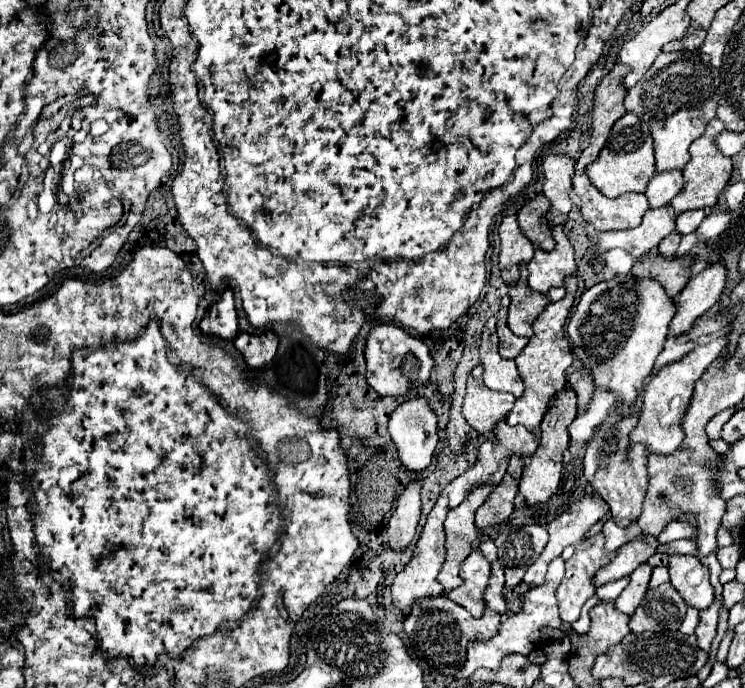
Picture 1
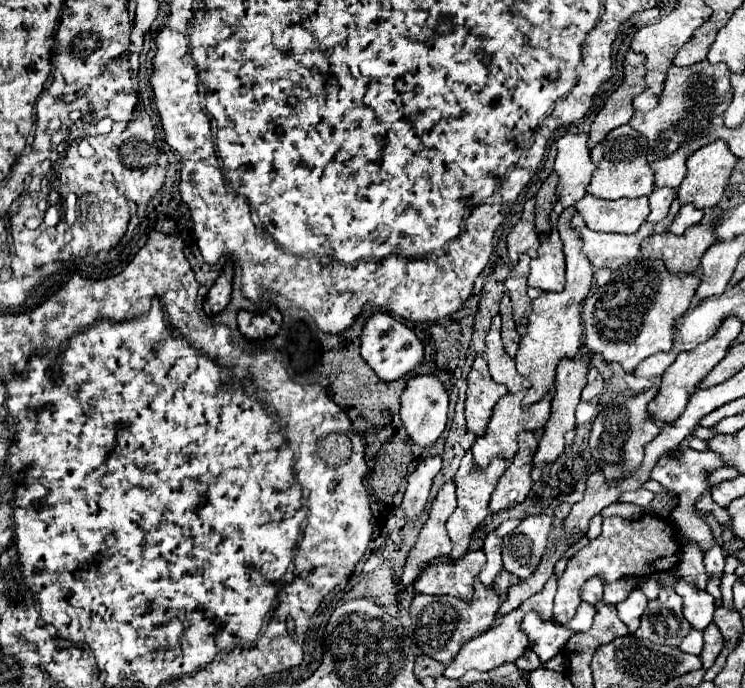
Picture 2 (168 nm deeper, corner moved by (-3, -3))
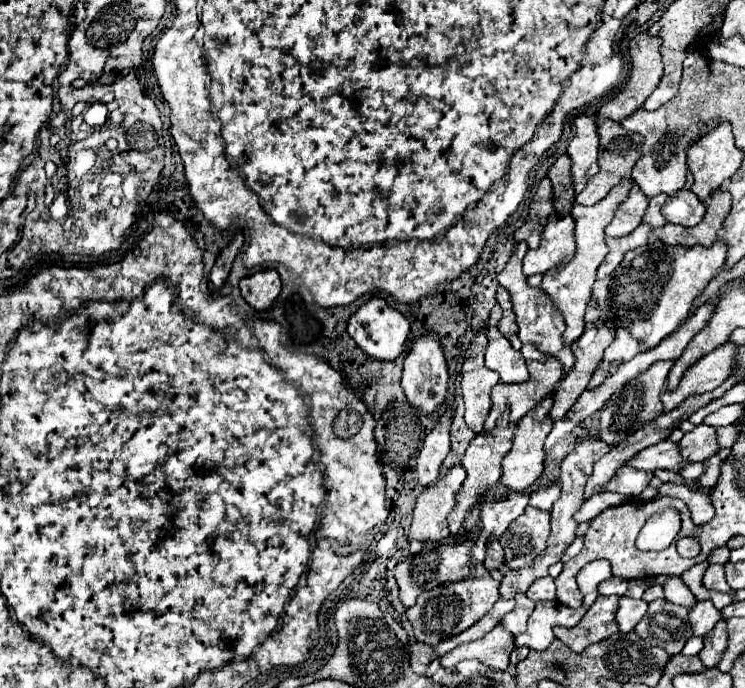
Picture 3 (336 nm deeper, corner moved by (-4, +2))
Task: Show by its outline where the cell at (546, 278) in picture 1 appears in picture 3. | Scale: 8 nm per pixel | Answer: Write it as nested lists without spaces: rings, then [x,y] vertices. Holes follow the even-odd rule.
[[[560,213],[550,215],[538,249],[528,249],[524,255],[524,275],[530,277],[536,273],[546,273],[548,269],[572,259],[574,251],[574,219]]]

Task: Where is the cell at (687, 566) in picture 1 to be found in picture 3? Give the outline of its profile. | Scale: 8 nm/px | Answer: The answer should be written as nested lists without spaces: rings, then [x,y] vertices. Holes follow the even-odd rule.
[[[698,601],[696,607],[690,609],[690,623],[696,637],[708,635],[718,621],[720,621],[720,611],[710,601]]]

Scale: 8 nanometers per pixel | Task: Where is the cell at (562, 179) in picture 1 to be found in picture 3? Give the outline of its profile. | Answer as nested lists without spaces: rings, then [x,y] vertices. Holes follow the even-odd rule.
[[[580,115],[576,119],[576,137],[568,145],[572,159],[574,191],[580,193],[588,179],[598,173],[598,125],[594,115]]]

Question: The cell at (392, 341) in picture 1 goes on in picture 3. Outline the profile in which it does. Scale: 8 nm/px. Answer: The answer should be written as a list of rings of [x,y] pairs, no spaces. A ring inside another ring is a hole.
[[[370,297],[350,319],[348,319],[348,327],[346,327],[348,335],[358,343],[358,347],[370,355],[372,359],[380,359],[380,361],[394,361],[402,349],[404,343],[408,339],[410,333],[410,323],[406,321],[406,317],[390,307],[382,297]]]

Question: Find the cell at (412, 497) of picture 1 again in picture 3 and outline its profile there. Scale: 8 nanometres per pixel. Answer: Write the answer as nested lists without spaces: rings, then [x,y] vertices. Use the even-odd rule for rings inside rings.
[[[448,409],[440,415],[438,425],[426,435],[424,447],[416,459],[416,471],[418,471],[418,483],[422,487],[436,481],[440,465],[444,457],[450,451],[450,425],[452,425],[454,409]]]

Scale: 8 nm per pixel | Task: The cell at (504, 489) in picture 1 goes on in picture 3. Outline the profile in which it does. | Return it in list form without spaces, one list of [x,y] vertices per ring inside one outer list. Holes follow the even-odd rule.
[[[552,395],[544,397],[532,411],[528,411],[518,423],[516,423],[516,433],[514,433],[514,443],[508,455],[502,461],[502,483],[512,489],[512,491],[524,491],[528,489],[544,471],[544,441],[548,433],[552,431],[554,421],[550,419],[550,409],[552,409]]]

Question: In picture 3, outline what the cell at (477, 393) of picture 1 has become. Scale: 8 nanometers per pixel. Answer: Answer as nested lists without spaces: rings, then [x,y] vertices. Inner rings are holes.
[[[480,329],[464,353],[462,381],[460,381],[466,403],[464,419],[474,433],[480,433],[484,429],[484,421],[490,411],[490,391],[500,381],[496,371],[486,369],[484,351],[486,351],[486,333]]]

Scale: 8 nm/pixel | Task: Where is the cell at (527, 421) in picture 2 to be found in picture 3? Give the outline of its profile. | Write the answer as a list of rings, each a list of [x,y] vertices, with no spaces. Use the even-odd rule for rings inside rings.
[[[546,355],[546,361],[528,361],[530,379],[516,385],[498,383],[492,389],[492,409],[486,419],[484,431],[492,431],[496,419],[504,413],[504,407],[510,407],[512,423],[518,423],[526,411],[536,407],[536,403],[548,397],[556,383],[562,379],[562,363],[554,355]]]

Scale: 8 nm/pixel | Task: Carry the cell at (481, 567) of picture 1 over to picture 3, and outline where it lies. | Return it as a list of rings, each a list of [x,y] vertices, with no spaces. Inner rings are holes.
[[[428,541],[416,555],[410,555],[406,561],[398,563],[394,569],[394,577],[400,587],[402,605],[408,609],[416,603],[416,597],[422,591],[444,585],[444,583],[452,583],[456,579],[464,579],[464,575],[468,575],[470,549],[472,549],[472,541],[464,541],[464,543],[432,543],[432,541]]]

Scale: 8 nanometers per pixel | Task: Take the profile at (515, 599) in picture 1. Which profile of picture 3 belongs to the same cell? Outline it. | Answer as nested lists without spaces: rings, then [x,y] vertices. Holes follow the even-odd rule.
[[[490,537],[488,543],[486,543],[486,559],[484,559],[484,567],[488,571],[492,569],[502,569],[502,559],[504,559],[504,553],[502,553],[502,547],[498,543],[496,537]]]

